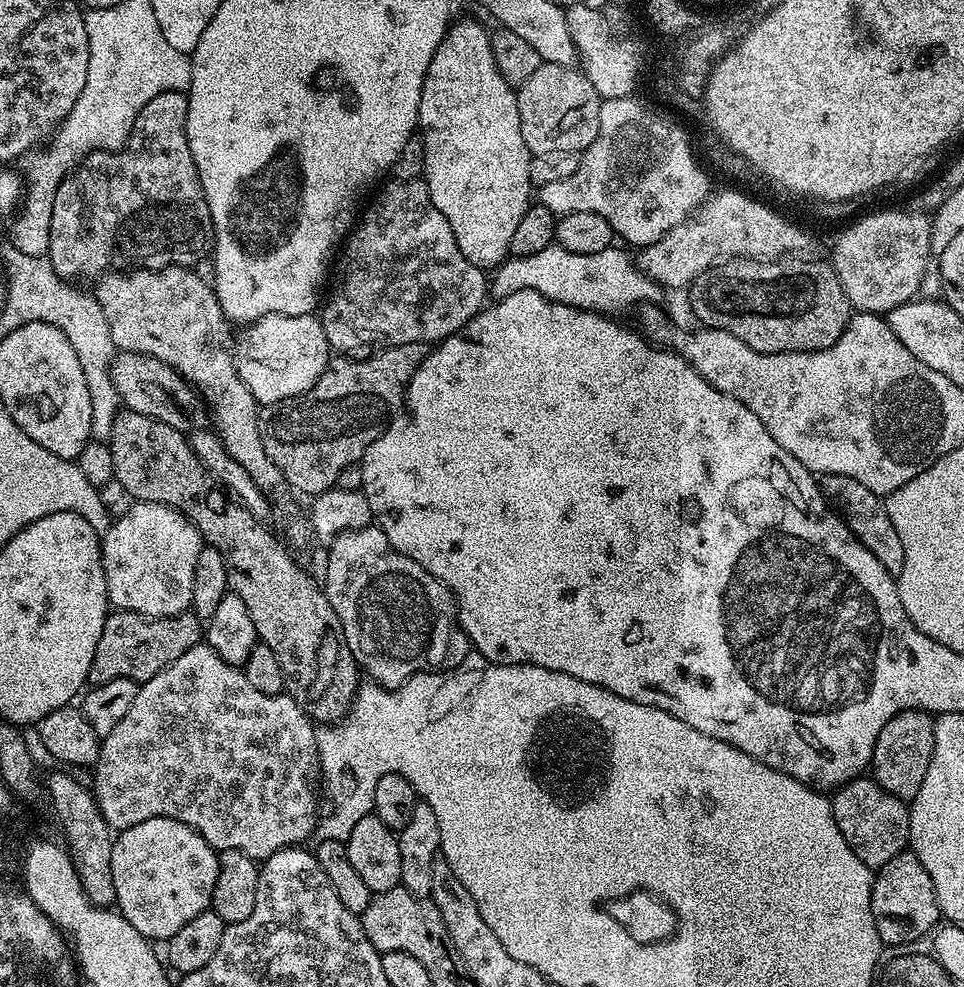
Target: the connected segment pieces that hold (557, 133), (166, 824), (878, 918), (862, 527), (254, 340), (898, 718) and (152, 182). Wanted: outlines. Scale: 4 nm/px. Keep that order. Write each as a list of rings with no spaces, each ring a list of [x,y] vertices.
[[[541,62],[538,70],[534,70],[534,74],[530,74],[530,78],[526,78],[526,82],[519,85],[516,101],[518,102],[522,138],[532,156],[546,154],[550,150],[570,150],[583,153],[584,149],[592,145],[594,138],[598,138],[602,98],[596,93],[594,86],[583,71],[577,70],[575,67],[567,68]]]
[[[165,816],[123,829],[112,846],[115,907],[148,941],[167,942],[190,918],[209,911],[220,869],[217,855],[194,829]]]
[[[911,850],[902,851],[890,858],[890,862],[886,862],[886,866],[875,873],[872,881],[872,913],[881,941],[888,946],[909,944],[941,923],[940,903],[934,882],[930,882],[926,866],[918,862]]]
[[[827,474],[819,481],[820,491],[825,500],[834,509],[836,515],[844,519],[844,524],[856,535],[856,541],[878,562],[882,562],[884,569],[893,578],[899,577],[904,565],[904,551],[902,538],[898,538],[898,530],[894,530],[894,522],[890,522],[887,503],[870,486],[862,486],[858,478],[846,478],[846,474]]]
[[[315,315],[263,316],[261,320],[251,321],[245,328],[248,329],[241,336],[239,333],[238,343],[234,348],[236,373],[261,405],[277,404],[279,400],[291,400],[293,396],[302,396],[309,392],[329,364],[328,339],[324,333],[323,323]]]
[[[907,708],[905,712],[894,714],[886,726],[882,726],[882,734],[878,734],[878,742],[874,742],[870,776],[880,783],[894,798],[910,802],[922,790],[922,781],[926,779],[926,770],[930,770],[930,758],[934,754],[933,713],[919,708]]]
[[[163,92],[154,98],[150,98],[150,102],[146,102],[146,106],[142,106],[142,110],[134,122],[132,132],[129,134],[128,141],[124,144],[124,147],[118,148],[114,152],[101,150],[85,156],[79,165],[73,168],[65,176],[63,182],[56,187],[54,202],[50,210],[50,230],[48,231],[46,259],[52,264],[52,268],[61,279],[76,282],[79,276],[99,278],[109,270],[159,270],[169,266],[196,266],[196,263],[204,255],[206,255],[205,257],[209,255],[210,245],[213,240],[210,210],[206,206],[200,175],[194,166],[194,154],[190,154],[187,95],[182,92]]]

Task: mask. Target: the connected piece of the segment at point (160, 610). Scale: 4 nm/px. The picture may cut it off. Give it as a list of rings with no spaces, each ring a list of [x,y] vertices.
[[[136,502],[121,520],[113,519],[102,536],[102,559],[108,591],[108,603],[113,609],[136,612],[145,618],[179,616],[192,607],[194,566],[202,547],[200,531],[183,514],[166,504]]]

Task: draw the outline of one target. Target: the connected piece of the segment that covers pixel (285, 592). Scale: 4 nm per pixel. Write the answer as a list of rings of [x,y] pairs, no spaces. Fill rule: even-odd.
[[[234,578],[234,586],[230,592],[231,595],[242,598],[242,602],[246,602],[246,610],[250,610],[250,622],[254,622],[259,643],[270,646],[270,650],[274,650],[274,655],[278,657],[278,666],[282,666],[284,692],[303,706],[313,721],[321,720],[319,722],[321,725],[327,726],[343,720],[351,709],[352,699],[355,698],[356,690],[362,683],[362,676],[355,667],[340,668],[340,648],[342,652],[340,623],[323,587],[319,583],[314,586],[292,586],[288,584],[288,578],[258,578],[258,580]]]

